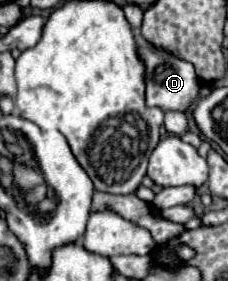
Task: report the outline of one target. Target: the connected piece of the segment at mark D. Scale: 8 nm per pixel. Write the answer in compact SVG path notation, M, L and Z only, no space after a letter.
M153 45L139 47L139 57L145 65L145 103L149 107L159 107L167 113L167 111L187 111L195 103L201 81L197 79L195 69L189 61L175 57L165 49L155 49Z

